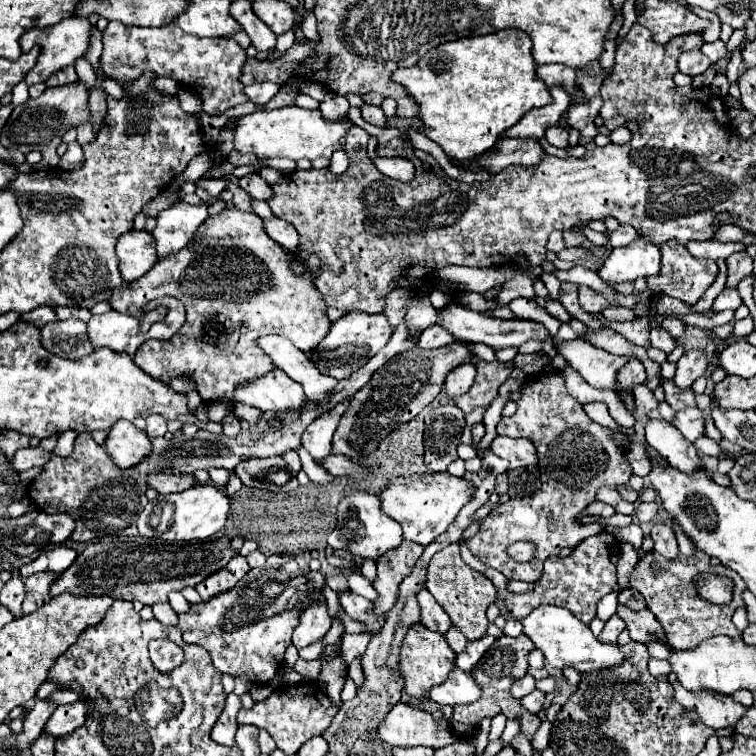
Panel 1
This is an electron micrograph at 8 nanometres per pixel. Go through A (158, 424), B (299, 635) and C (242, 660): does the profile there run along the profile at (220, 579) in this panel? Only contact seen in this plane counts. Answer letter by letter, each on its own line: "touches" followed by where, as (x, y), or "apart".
A: apart
B: apart
C: touches (222, 593)

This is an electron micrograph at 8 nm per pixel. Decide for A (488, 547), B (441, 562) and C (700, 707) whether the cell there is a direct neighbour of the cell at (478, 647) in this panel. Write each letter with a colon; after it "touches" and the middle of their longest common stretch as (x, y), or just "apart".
A: apart
B: touches (477, 638)
C: apart

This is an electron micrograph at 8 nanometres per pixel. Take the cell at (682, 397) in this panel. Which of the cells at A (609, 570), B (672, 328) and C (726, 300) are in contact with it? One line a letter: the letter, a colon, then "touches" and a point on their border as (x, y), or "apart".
A: apart
B: apart
C: apart

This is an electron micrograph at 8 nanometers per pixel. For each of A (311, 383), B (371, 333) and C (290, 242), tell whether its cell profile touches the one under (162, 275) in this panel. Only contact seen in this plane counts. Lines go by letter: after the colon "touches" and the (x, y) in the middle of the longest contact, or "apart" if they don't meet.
A: touches (280, 336)
B: touches (321, 340)
C: touches (272, 238)

